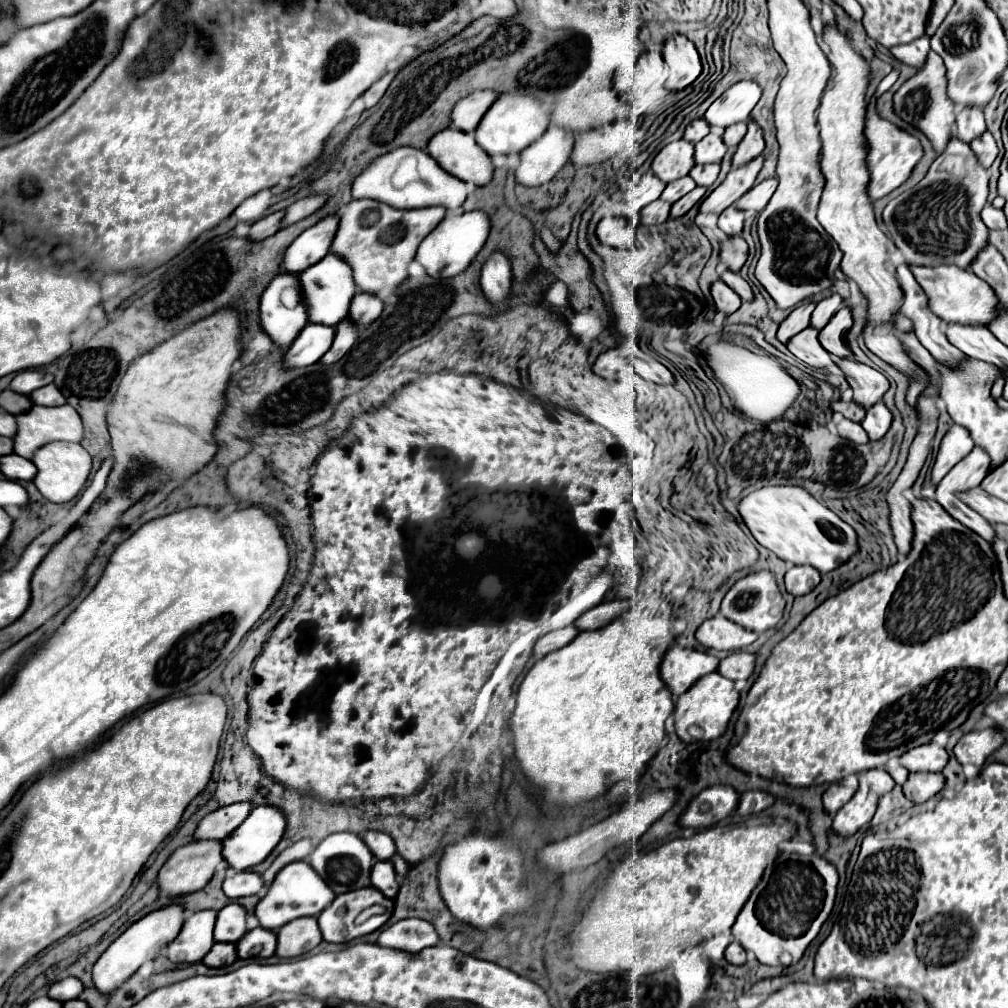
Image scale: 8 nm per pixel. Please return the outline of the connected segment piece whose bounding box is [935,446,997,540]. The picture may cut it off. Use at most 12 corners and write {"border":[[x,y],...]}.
{"border":[[973,452],[939,482],[935,500],[983,538],[993,522],[959,498],[989,474],[989,454]]}

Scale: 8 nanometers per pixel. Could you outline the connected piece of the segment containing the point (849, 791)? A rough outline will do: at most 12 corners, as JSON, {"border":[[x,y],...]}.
{"border":[[833,782],[823,792],[827,812],[837,812],[855,794],[853,788]]}

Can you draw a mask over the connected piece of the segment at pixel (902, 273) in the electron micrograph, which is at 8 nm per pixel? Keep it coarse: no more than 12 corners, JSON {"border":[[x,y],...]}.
{"border":[[907,264],[897,266],[901,312],[931,356],[965,358]]}

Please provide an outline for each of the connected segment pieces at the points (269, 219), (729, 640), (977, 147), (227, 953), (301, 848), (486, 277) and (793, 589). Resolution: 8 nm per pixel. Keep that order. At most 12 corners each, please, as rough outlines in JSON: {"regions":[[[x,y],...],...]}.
{"regions":[[[285,210],[257,220],[251,240],[269,238],[281,230]],[[717,614],[697,640],[713,650],[739,650],[757,634]],[[989,132],[971,148],[983,168],[993,164],[997,144]],[[213,944],[203,964],[217,968],[237,960],[235,944]],[[299,840],[275,858],[263,874],[265,886],[283,866],[311,854],[313,842]],[[505,254],[489,256],[481,290],[489,304],[511,294],[511,264]],[[793,566],[785,588],[793,596],[809,594],[821,582],[811,566]]]}

